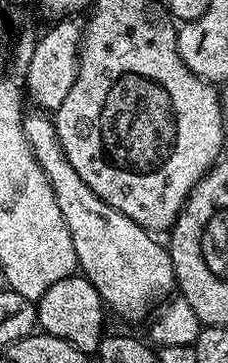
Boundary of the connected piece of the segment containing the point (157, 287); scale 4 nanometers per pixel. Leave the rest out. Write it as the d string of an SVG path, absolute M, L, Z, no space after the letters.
M46 112L33 113L27 113L24 117L24 135L51 184L56 203L71 230L81 277L87 278L94 285L103 303L111 311L114 309L122 318L140 321L150 309L153 311L159 303L175 293L176 283L169 249L163 243L161 246L154 239L157 237L136 224L136 220L128 220L124 212L116 212L116 208L100 200L100 196L96 196L96 192L92 192L92 188L80 180L76 168L68 164L68 156L64 156L64 148L60 148L60 136L54 127L53 117Z

